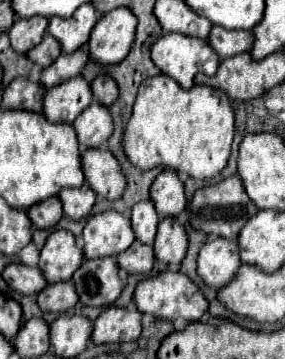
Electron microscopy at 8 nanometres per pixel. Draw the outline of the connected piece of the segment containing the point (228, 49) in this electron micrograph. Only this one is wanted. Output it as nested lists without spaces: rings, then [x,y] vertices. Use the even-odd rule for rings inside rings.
[[[212,27],[208,43],[210,47],[214,47],[220,59],[228,59],[238,53],[250,51],[252,35],[250,31],[226,31],[224,27]]]

